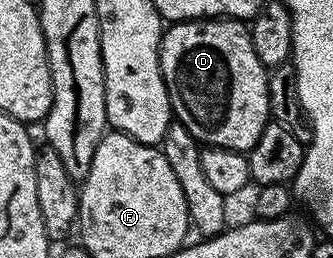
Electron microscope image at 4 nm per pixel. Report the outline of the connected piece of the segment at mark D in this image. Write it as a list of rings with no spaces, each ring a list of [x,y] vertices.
[[[212,18],[172,23],[159,43],[159,69],[167,87],[174,119],[183,124],[200,145],[244,154],[257,146],[271,120],[267,93],[269,72],[263,67],[261,58],[257,58],[257,50],[253,50],[251,34],[244,21]]]

